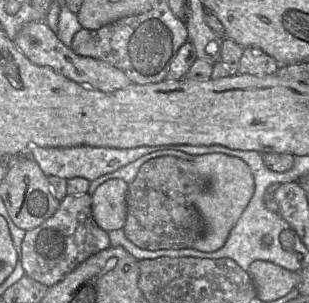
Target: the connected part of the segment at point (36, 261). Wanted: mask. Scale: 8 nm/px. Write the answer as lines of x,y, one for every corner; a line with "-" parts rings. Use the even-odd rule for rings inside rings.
66,195
49,219
26,231
21,244
21,265
26,276
52,287
87,258
109,247
108,232
101,229
93,218
92,196

